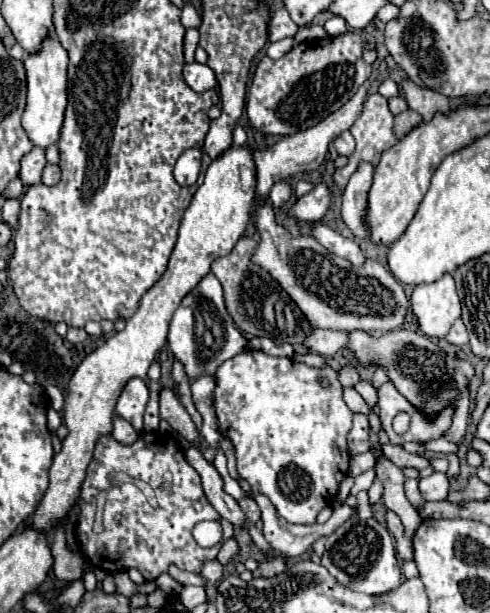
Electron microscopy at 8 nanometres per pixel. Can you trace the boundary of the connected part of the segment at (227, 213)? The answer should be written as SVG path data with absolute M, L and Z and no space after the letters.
M231 146L223 152L205 172L205 182L195 192L189 208L183 214L179 240L169 258L165 274L149 288L141 300L137 312L127 320L127 326L111 336L103 346L93 350L75 370L69 382L69 394L63 406L63 420L69 430L63 440L63 448L53 456L49 470L49 488L33 514L33 526L39 530L51 530L77 502L79 488L85 478L85 470L93 456L93 446L99 436L111 434L111 418L115 414L115 402L123 386L131 378L141 378L149 382L149 366L153 364L157 352L167 344L167 326L171 324L171 314L179 308L183 294L195 288L195 282L209 274L209 266L215 258L231 252L235 242L241 238L255 196L255 162L253 152L247 146Z

